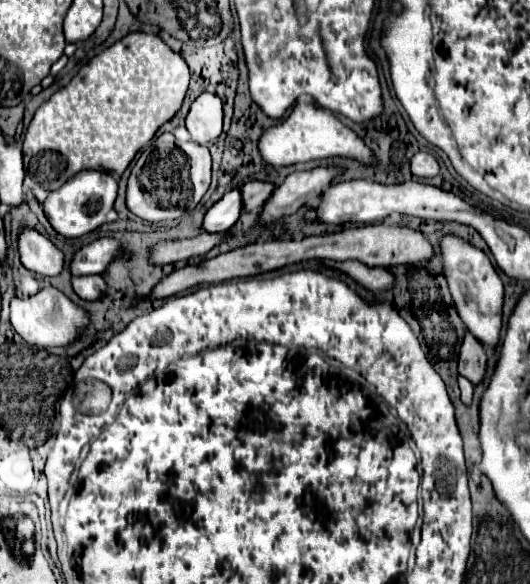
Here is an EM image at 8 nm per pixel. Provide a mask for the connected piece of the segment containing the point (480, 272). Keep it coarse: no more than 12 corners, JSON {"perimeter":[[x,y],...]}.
{"perimeter":[[440,240],[462,322],[484,348],[500,342],[504,286],[488,256]]}

